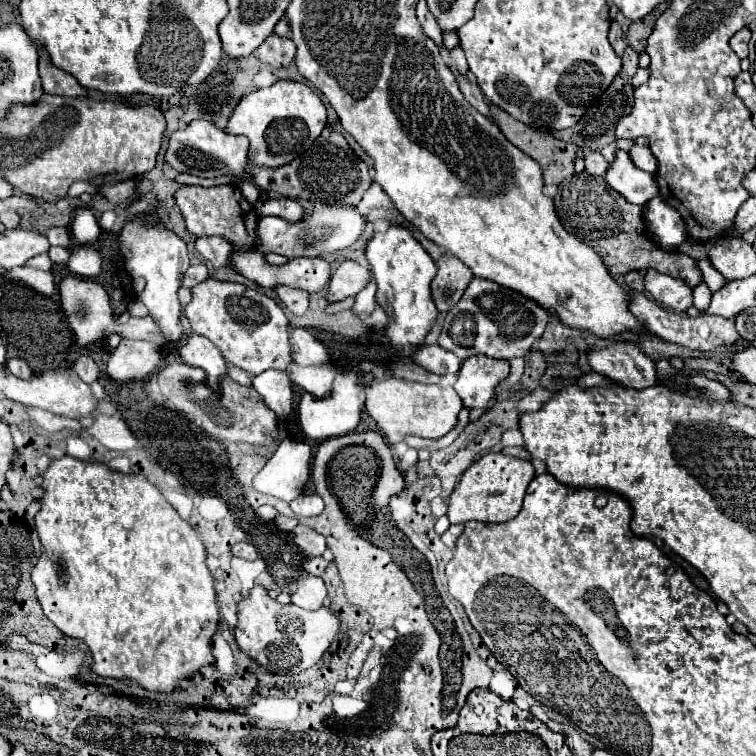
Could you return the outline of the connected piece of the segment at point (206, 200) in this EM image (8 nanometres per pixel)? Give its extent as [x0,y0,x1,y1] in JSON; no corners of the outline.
[176,185,256,251]

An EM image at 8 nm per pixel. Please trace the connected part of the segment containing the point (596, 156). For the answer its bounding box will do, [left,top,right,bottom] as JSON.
[586,151,608,177]

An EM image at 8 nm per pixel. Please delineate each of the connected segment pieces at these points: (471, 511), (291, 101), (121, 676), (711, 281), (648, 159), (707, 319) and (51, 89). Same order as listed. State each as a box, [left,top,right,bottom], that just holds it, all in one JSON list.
[[448,453,534,523],[226,81,326,167],[32,457,220,693],[697,259,726,293],[628,145,656,175],[632,293,740,351],[38,59,88,97]]

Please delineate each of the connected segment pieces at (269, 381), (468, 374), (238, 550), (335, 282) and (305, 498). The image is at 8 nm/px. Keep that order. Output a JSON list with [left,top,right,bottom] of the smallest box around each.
[[254,369,292,421],[454,355,508,421],[232,543,256,559],[324,261,370,303],[290,493,324,517]]

